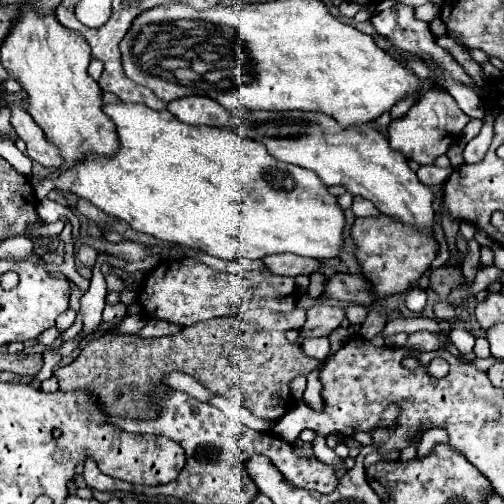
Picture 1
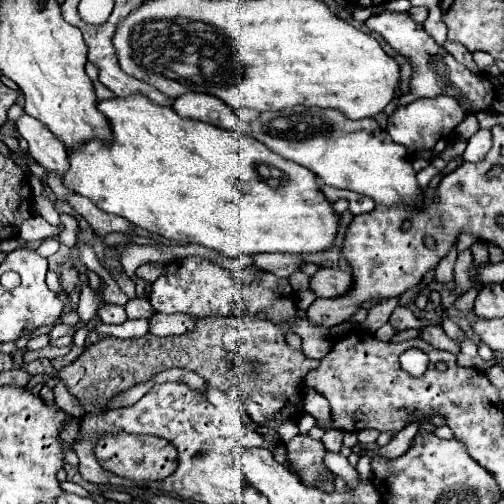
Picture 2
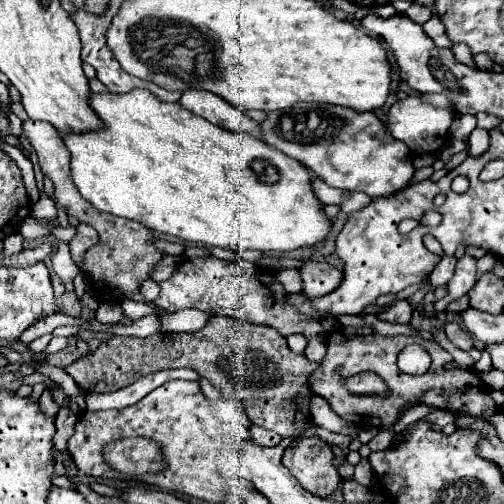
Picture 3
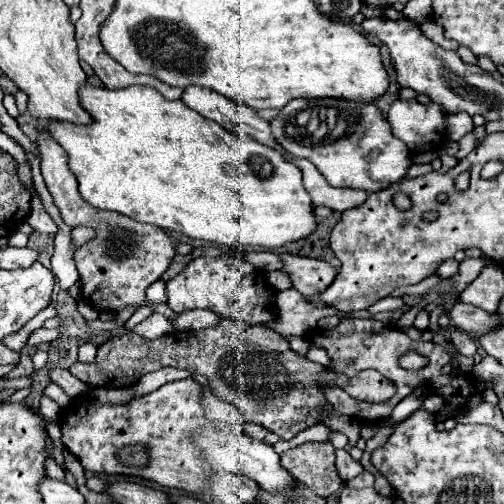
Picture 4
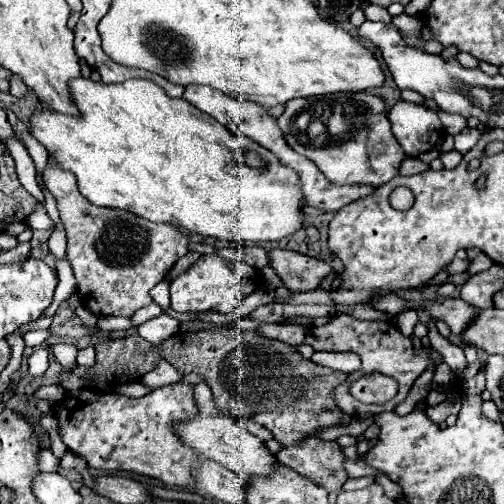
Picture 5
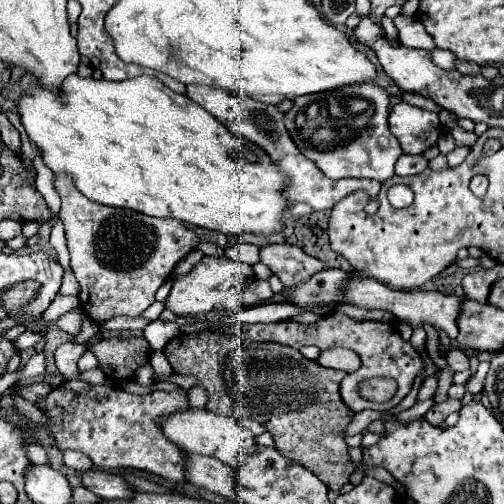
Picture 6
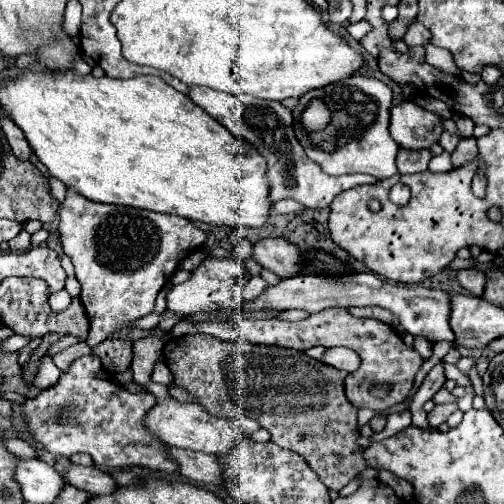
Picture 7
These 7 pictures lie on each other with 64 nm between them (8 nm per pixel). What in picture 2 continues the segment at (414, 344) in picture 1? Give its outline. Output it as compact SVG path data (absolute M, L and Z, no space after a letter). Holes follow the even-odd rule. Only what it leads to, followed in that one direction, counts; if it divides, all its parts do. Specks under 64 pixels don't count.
M426 326L426 328L422 328L422 338L424 338L426 342L430 342L432 346L436 346L436 348L440 348L440 350L446 350L446 352L450 352L450 354L454 354L454 356L458 356L458 354L462 352L460 346L444 334L442 326Z

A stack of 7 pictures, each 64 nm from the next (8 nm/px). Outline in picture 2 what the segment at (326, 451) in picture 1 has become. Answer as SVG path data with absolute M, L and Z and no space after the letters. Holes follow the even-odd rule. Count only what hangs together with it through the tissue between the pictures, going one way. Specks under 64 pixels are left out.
M326 452L326 466L338 474L340 478L344 478L346 486L350 492L354 492L354 488L360 484L360 478L358 478L358 472L354 466L350 466L348 458L342 454L332 454L332 452Z

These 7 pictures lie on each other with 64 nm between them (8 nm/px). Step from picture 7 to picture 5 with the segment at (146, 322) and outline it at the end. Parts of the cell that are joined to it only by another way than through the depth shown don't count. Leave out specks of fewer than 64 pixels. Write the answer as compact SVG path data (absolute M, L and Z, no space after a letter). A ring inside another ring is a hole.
M121 316L99 317L96 326L100 328L100 330L104 330L104 332L112 332L112 330L130 330L130 328L134 328L134 324L132 324L130 318Z

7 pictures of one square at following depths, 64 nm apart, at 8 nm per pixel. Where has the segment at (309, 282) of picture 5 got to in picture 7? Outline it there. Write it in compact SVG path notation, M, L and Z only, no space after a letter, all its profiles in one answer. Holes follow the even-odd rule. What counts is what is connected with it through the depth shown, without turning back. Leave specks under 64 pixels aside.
M262 238L252 244L252 260L272 270L280 278L292 278L300 274L304 258L300 250L284 238Z

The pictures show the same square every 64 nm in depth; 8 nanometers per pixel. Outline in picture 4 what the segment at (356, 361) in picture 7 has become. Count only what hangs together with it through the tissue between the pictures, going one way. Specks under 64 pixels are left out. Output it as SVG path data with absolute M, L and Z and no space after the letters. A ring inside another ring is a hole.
M314 344L310 346L308 358L310 358L312 362L318 362L318 364L326 366L326 368L332 368L332 366L336 366L336 364L334 364L334 360L328 356L328 352L326 352L326 350L322 350L322 348L316 348Z

